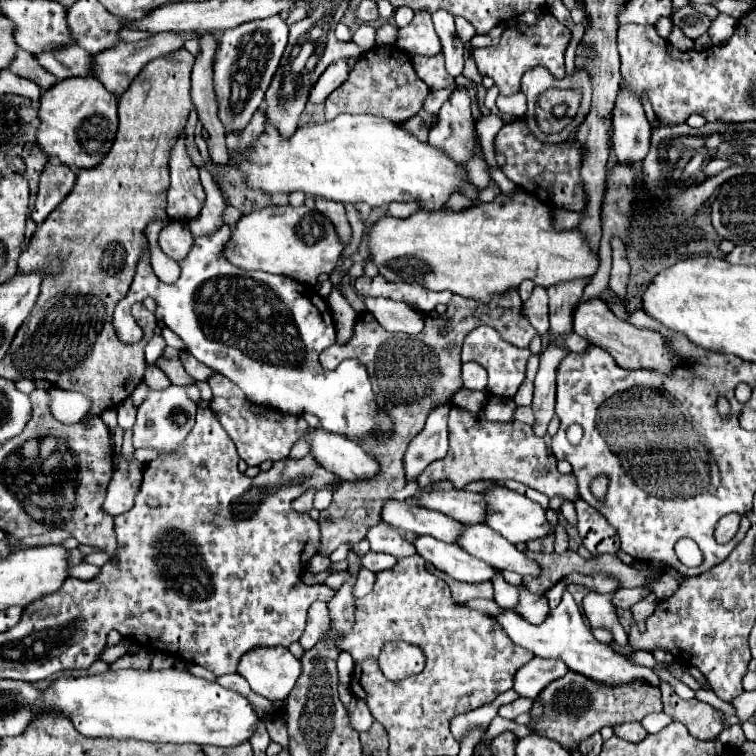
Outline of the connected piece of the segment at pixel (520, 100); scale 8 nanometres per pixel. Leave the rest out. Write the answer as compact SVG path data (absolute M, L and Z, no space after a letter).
M514 93L514 95L498 95L496 107L502 113L508 113L512 117L524 117L526 113L526 95L524 93Z

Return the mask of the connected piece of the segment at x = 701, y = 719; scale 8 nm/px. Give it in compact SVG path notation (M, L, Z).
M662 681L660 691L662 691L663 712L670 715L674 721L684 723L692 737L710 741L716 739L716 735L722 731L724 715L712 705L702 701L684 701L665 681Z

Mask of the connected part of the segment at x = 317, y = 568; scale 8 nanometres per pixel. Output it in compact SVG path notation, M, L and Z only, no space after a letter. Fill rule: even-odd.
M314 555L314 557L310 559L310 563L308 563L308 569L310 569L312 573L322 573L322 571L328 569L328 565L330 565L330 559L328 559L328 557L324 557L324 555Z

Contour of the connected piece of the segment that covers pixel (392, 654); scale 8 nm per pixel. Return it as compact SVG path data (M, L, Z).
M390 641L382 647L378 665L390 681L398 681L410 675L418 675L426 665L426 657L416 645L404 641Z

